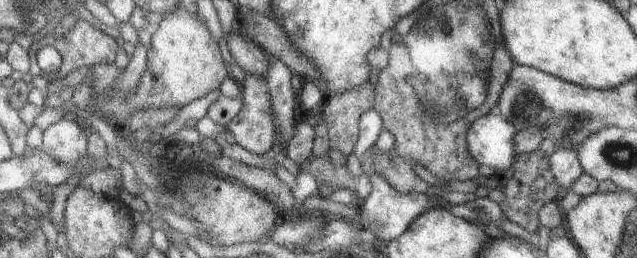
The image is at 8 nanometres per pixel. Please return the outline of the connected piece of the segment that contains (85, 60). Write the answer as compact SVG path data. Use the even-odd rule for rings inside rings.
M79 19L65 37L55 36L55 44L52 47L61 55L62 63L59 70L57 72L44 72L39 69L36 54L42 45L33 43L28 49L29 72L31 76L39 76L48 82L53 82L65 78L67 73L74 72L83 66L91 68L98 64L113 64L116 51L118 50L116 43L117 41L115 41L113 37L105 35L105 33L102 33L96 26L92 27L87 21L81 21L81 19Z

